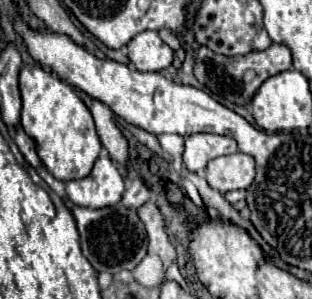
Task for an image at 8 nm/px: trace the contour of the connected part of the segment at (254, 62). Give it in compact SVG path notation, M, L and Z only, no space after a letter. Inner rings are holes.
M272 43L264 51L252 51L248 55L240 55L240 57L226 57L226 55L218 55L218 53L210 51L208 47L200 47L198 55L196 55L194 75L206 89L210 89L210 93L220 95L226 101L236 103L236 105L248 105L252 95L258 91L258 87L268 77L282 73L290 67L292 67L290 49L286 45L280 45L280 43Z

